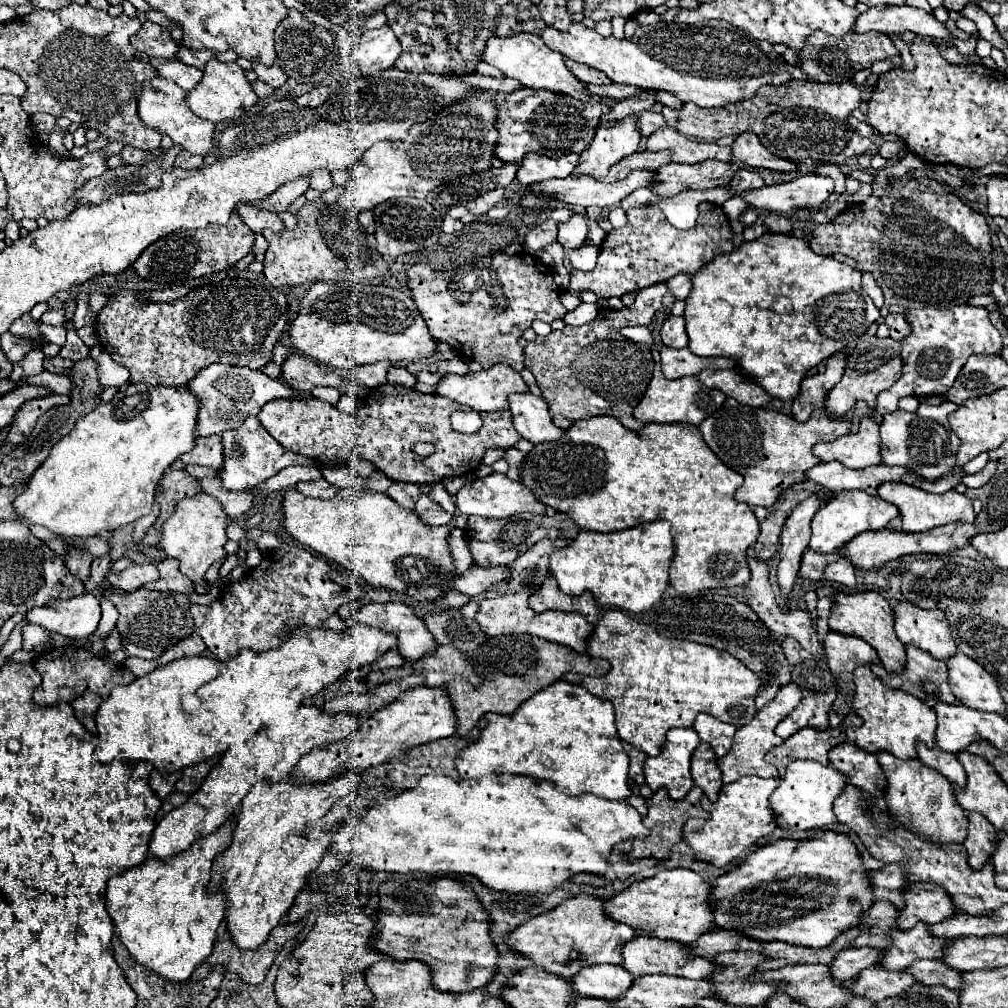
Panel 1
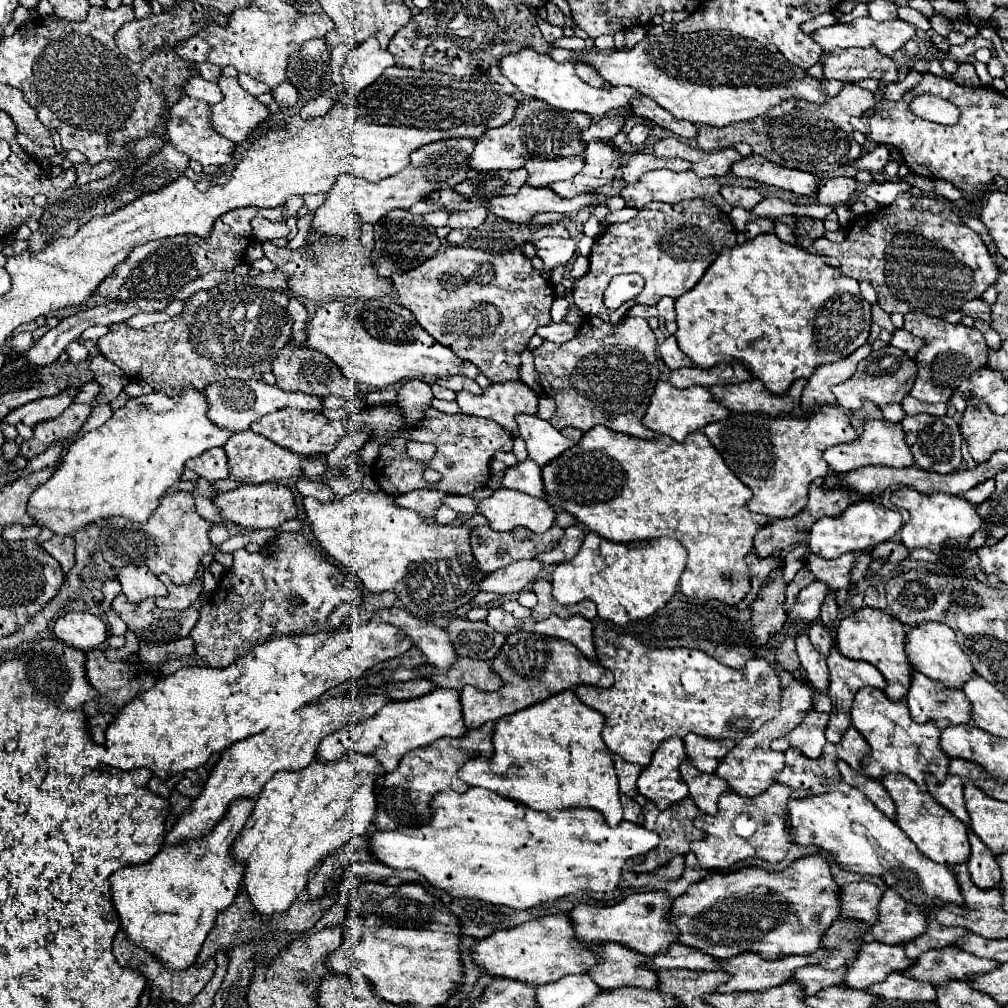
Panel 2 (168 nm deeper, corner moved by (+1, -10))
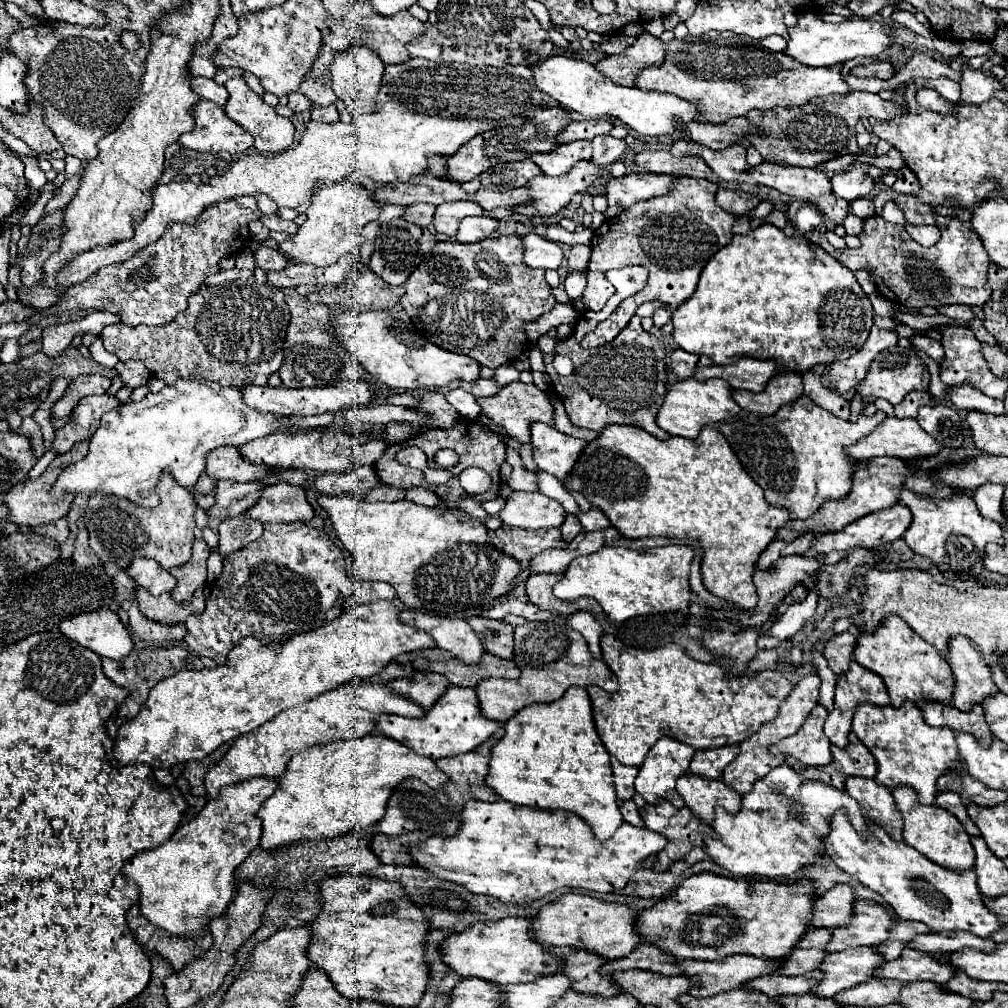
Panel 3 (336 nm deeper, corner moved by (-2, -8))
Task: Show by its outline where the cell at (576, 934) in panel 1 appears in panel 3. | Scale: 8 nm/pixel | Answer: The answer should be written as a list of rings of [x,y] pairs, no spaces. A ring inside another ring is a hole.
[[[507,917],[499,921],[477,921],[463,929],[463,933],[451,933],[439,943],[441,961],[451,967],[459,977],[477,977],[497,985],[529,983],[537,977],[553,975],[559,971],[561,961],[543,949],[543,945],[531,939],[531,919]]]

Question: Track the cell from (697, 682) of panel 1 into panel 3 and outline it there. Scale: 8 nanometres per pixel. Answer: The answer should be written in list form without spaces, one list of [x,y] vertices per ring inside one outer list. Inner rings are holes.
[[[603,635],[601,649],[603,649],[603,661],[615,673],[621,685],[621,691],[605,693],[599,687],[587,687],[587,693],[589,693],[591,707],[593,707],[595,729],[605,749],[609,751],[609,755],[613,755],[623,765],[639,767],[645,761],[647,751],[661,737],[671,737],[675,741],[691,745],[693,749],[715,749],[723,745],[741,743],[745,737],[753,735],[761,725],[777,717],[779,703],[793,689],[793,683],[781,671],[763,671],[753,679],[747,679],[747,677],[729,679],[723,667],[715,663],[707,663],[707,665],[699,663],[673,643],[651,649],[651,651],[637,649],[633,653],[633,649],[627,649],[613,635]]]

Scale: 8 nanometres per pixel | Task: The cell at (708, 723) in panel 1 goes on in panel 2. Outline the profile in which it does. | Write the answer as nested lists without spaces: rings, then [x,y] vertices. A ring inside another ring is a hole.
[[[686,735],[686,755],[704,773],[714,773],[722,757],[736,745],[732,739],[704,739],[702,735]]]

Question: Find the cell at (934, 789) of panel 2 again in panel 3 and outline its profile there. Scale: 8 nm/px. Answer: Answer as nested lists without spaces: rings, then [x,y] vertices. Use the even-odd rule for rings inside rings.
[[[953,791],[939,793],[937,799],[935,799],[935,805],[939,805],[939,807],[947,809],[949,813],[953,813],[953,815],[961,821],[961,825],[965,827],[967,835],[979,837],[979,829],[977,829],[975,823],[969,819],[969,815],[967,815],[967,811],[965,811],[965,807],[963,807],[963,803],[961,803],[961,797],[959,797],[957,793],[953,793]]]

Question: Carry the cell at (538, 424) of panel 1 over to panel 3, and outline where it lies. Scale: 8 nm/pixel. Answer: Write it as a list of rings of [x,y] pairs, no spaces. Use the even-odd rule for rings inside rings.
[[[545,423],[531,425],[531,445],[533,459],[539,471],[557,477],[561,483],[571,475],[579,453],[587,447],[587,441],[569,437]]]

